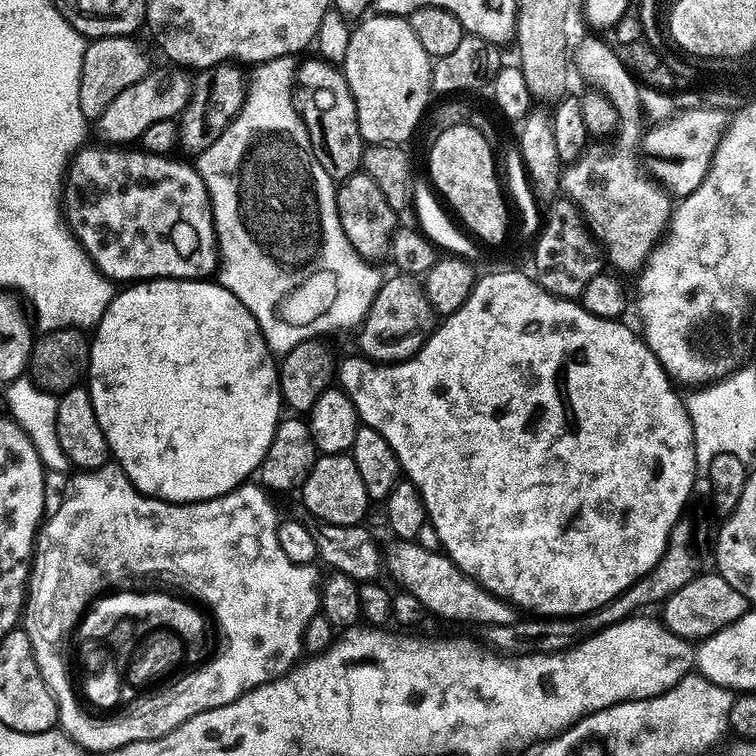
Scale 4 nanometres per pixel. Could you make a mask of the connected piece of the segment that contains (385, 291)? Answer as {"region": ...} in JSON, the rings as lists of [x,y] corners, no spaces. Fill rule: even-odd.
{"region":[[[395,274],[383,281],[364,316],[364,323],[359,325],[360,348],[367,359],[382,364],[390,364],[401,360],[408,360],[415,356],[420,347],[432,337],[438,324],[437,313],[432,311],[428,296],[424,292],[424,285],[415,276]]]}

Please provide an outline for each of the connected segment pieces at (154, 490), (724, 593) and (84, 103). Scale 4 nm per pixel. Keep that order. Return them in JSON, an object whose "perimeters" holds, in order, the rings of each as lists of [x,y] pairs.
{"perimeters":[[[[211,279],[142,280],[129,283],[125,288],[128,288],[125,292],[117,291],[113,295],[100,323],[95,325],[96,337],[93,335],[90,340],[86,377],[94,414],[98,418],[98,426],[102,426],[111,459],[120,465],[120,469],[128,476],[128,481],[139,492],[145,496],[155,496],[157,500],[169,500],[171,504],[194,504],[198,500],[213,500],[225,496],[227,492],[233,492],[251,477],[248,476],[251,472],[253,475],[259,469],[274,438],[276,425],[282,419],[277,357],[268,348],[254,314],[250,314],[250,310],[246,310],[246,306],[242,306],[242,302],[238,302],[238,298],[234,298],[234,294],[230,294],[230,290],[226,290],[218,282]]],[[[709,570],[705,576],[704,574],[705,572],[697,574],[676,593],[671,593],[662,604],[664,609],[662,623],[674,634],[678,634],[683,640],[689,642],[707,640],[718,630],[742,618],[750,608],[748,599],[738,594],[738,590],[734,590],[734,586],[726,582],[726,578],[722,578],[712,570]]],[[[101,36],[85,43],[82,74],[78,82],[78,106],[82,106],[85,120],[99,120],[106,106],[110,106],[126,86],[134,86],[134,82],[150,71],[147,54],[134,41],[132,36]]]]}

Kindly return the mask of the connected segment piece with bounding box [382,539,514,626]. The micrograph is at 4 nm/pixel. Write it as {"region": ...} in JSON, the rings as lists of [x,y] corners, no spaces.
{"region":[[[393,539],[389,548],[385,547],[382,552],[382,560],[394,579],[400,583],[399,587],[405,592],[414,594],[418,602],[422,602],[425,613],[441,616],[444,620],[453,620],[456,624],[480,624],[480,626],[498,625],[510,623],[514,620],[514,609],[511,604],[499,600],[494,594],[490,594],[481,588],[475,580],[471,580],[466,573],[455,564],[443,551],[431,552],[424,550],[415,540]]]}

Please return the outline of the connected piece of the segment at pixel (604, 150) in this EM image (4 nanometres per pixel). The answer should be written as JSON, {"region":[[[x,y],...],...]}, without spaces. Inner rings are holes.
{"region":[[[608,142],[589,143],[588,147],[584,149],[584,153],[573,164],[569,164],[563,169],[562,192],[580,209],[580,215],[584,217],[592,234],[602,243],[607,263],[613,264],[611,267],[620,274],[625,274],[624,272],[639,273],[652,249],[660,243],[674,207],[669,193],[645,175],[641,163],[639,166],[626,149],[611,148]]]}

